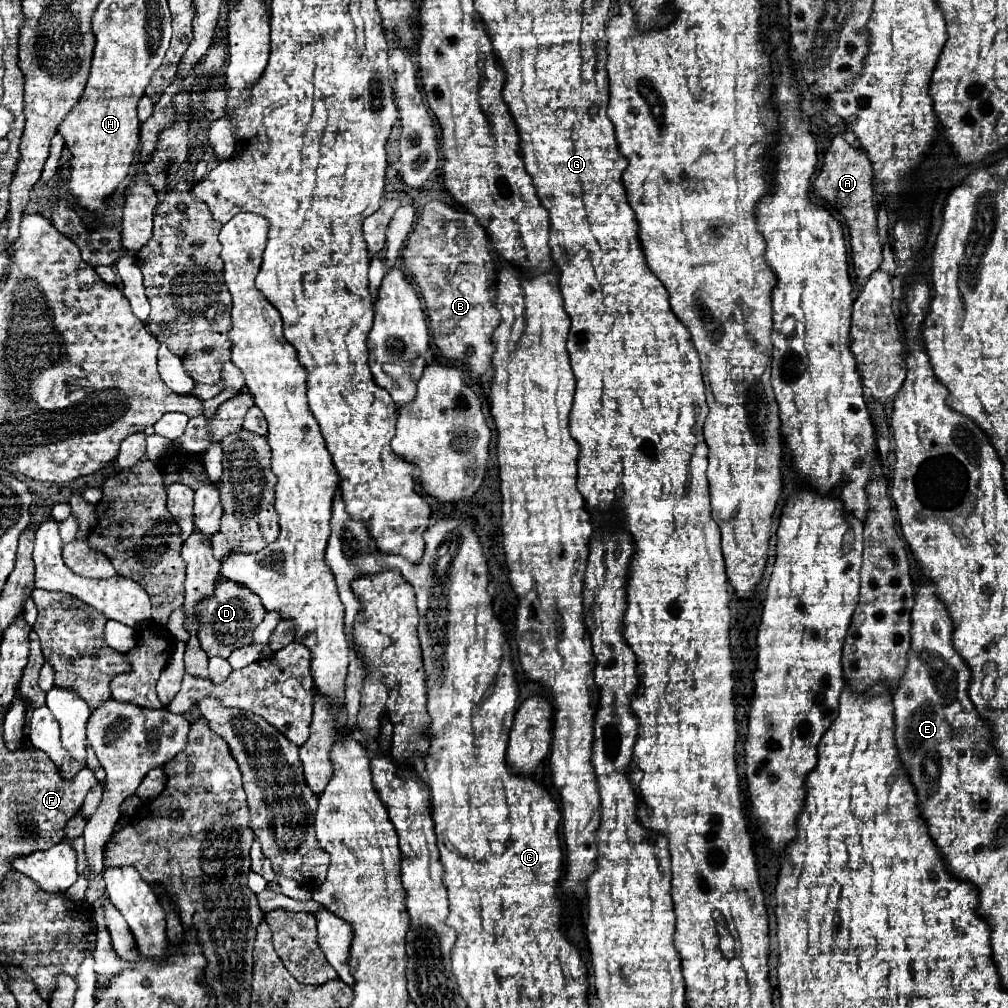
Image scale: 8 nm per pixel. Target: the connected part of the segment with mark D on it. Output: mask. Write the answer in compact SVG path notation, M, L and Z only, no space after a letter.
M233 581L217 583L217 593L197 605L197 617L201 621L201 629L197 633L201 641L201 649L209 657L223 657L227 659L235 649L253 643L253 631L265 617L265 607L261 599L247 587L237 585Z

